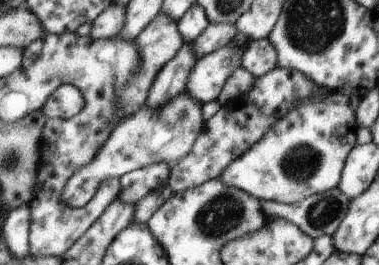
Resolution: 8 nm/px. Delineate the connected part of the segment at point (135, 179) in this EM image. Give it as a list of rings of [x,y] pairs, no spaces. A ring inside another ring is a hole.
[[[160,162],[144,166],[143,168],[124,174],[120,177],[121,190],[119,191],[117,199],[135,206],[137,202],[139,202],[139,200],[141,200],[141,198],[143,198],[146,194],[157,190],[158,187],[161,187],[165,182],[167,182],[171,168],[172,164],[168,162]]]

